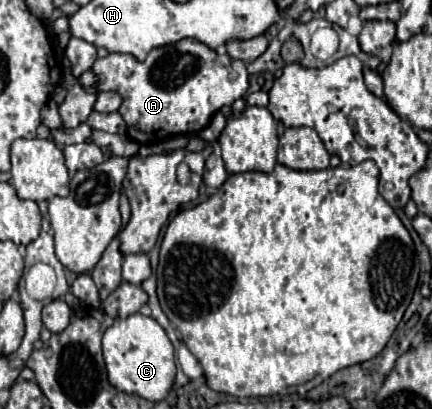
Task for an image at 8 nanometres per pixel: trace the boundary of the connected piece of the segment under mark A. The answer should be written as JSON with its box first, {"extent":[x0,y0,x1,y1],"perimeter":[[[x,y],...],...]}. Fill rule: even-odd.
{"extent":[92,38,249,144],"perimeter":[[[182,38],[182,42],[154,48],[144,62],[138,62],[130,54],[108,54],[106,58],[98,58],[92,68],[100,76],[98,90],[114,90],[122,96],[118,112],[128,124],[128,136],[140,144],[160,144],[178,134],[198,134],[222,106],[232,106],[238,98],[244,98],[249,87],[246,62],[230,58],[224,50],[210,50],[206,44],[194,42],[194,38]]]}

